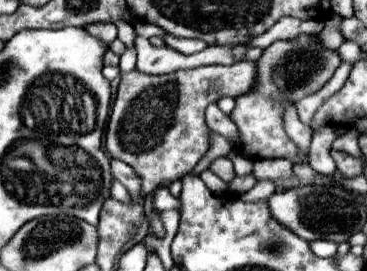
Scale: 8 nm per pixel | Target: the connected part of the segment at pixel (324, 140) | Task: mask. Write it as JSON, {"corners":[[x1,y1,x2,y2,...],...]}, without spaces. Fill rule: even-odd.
{"corners":[[324,126,322,132,318,132,316,136,312,136,312,144,310,144,310,154,308,154,308,164,318,172,318,174,334,174,336,164,330,156,330,146,334,142,334,134,330,126]]}

